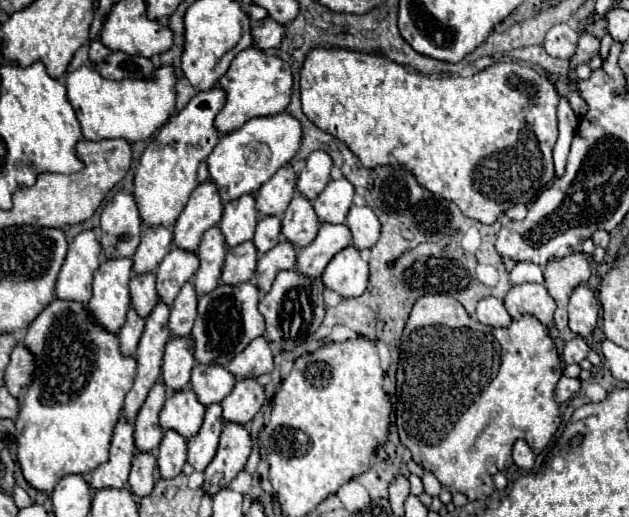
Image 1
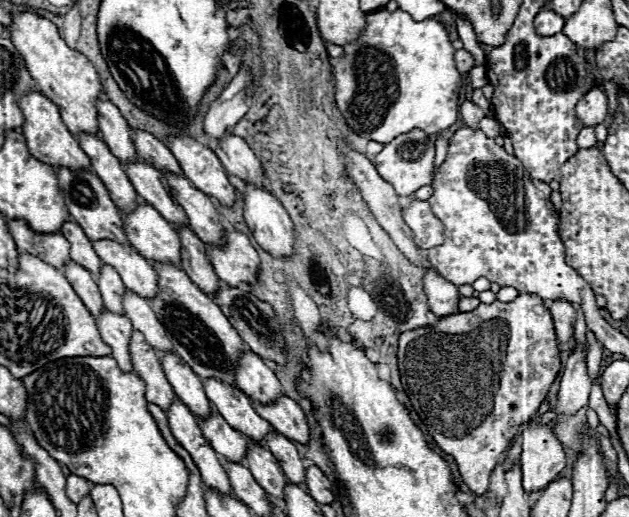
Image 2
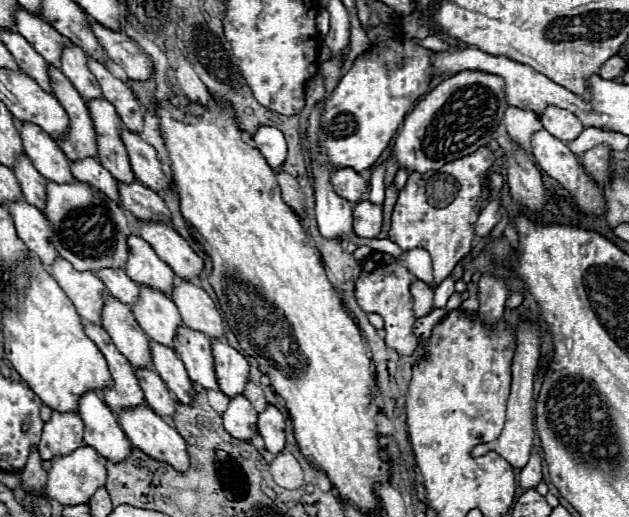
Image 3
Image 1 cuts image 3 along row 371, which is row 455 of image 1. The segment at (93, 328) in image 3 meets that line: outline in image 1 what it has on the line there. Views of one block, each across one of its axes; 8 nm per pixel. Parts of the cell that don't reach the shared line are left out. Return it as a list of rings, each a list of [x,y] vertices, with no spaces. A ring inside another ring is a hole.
[[[122,416],[114,428],[114,434],[112,434],[110,460],[106,464],[100,464],[90,474],[88,484],[96,490],[124,488],[128,482],[132,458],[134,458],[134,428],[132,428],[132,422],[128,422]]]

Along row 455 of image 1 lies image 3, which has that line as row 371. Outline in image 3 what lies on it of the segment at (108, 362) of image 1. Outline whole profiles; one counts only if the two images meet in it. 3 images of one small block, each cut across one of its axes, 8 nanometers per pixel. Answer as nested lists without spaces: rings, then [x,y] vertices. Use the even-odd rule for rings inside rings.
[[[28,258],[26,270],[36,274],[36,278],[30,278],[24,306],[22,310],[6,310],[2,320],[6,358],[46,406],[56,412],[78,412],[78,400],[84,392],[98,392],[112,386],[108,364],[96,344],[84,334],[82,318],[74,304],[44,270],[42,262]]]

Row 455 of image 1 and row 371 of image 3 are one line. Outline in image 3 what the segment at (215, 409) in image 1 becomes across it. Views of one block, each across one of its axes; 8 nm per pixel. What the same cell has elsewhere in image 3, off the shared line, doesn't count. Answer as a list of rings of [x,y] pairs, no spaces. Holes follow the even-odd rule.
[[[180,326],[174,346],[176,346],[176,354],[184,362],[192,382],[200,384],[206,390],[218,392],[210,338],[206,338],[202,332]]]

